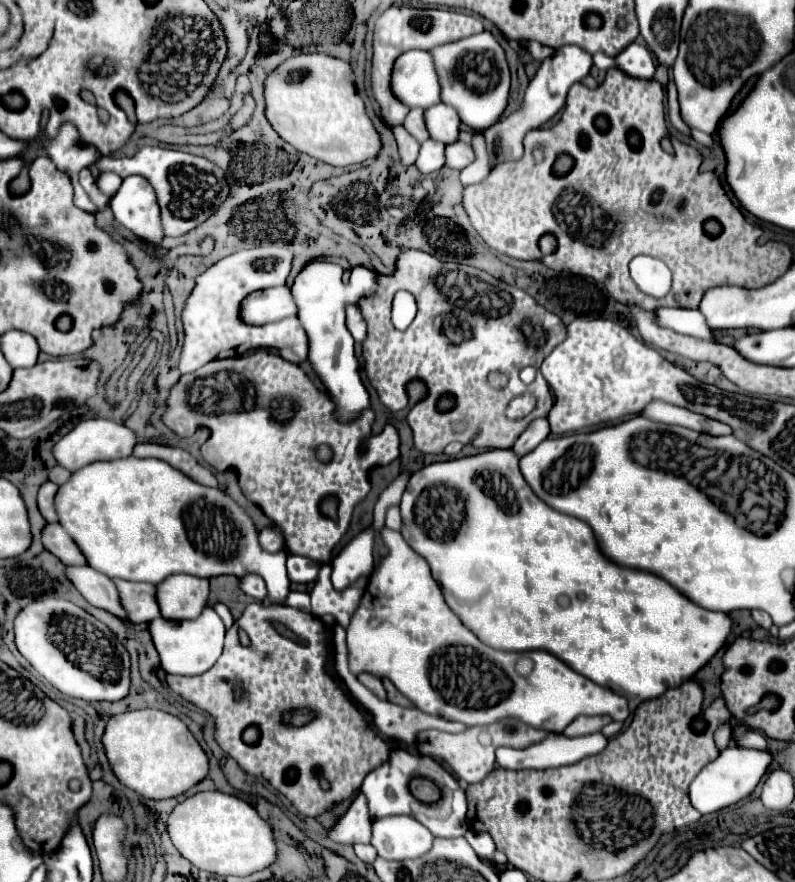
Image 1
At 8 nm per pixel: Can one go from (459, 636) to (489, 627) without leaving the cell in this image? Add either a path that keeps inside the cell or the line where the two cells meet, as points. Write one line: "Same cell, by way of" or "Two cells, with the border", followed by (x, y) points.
Two cells, with the border (438, 586), (441, 588), (442, 596), (450, 610), (484, 644), (504, 652), (518, 652)

